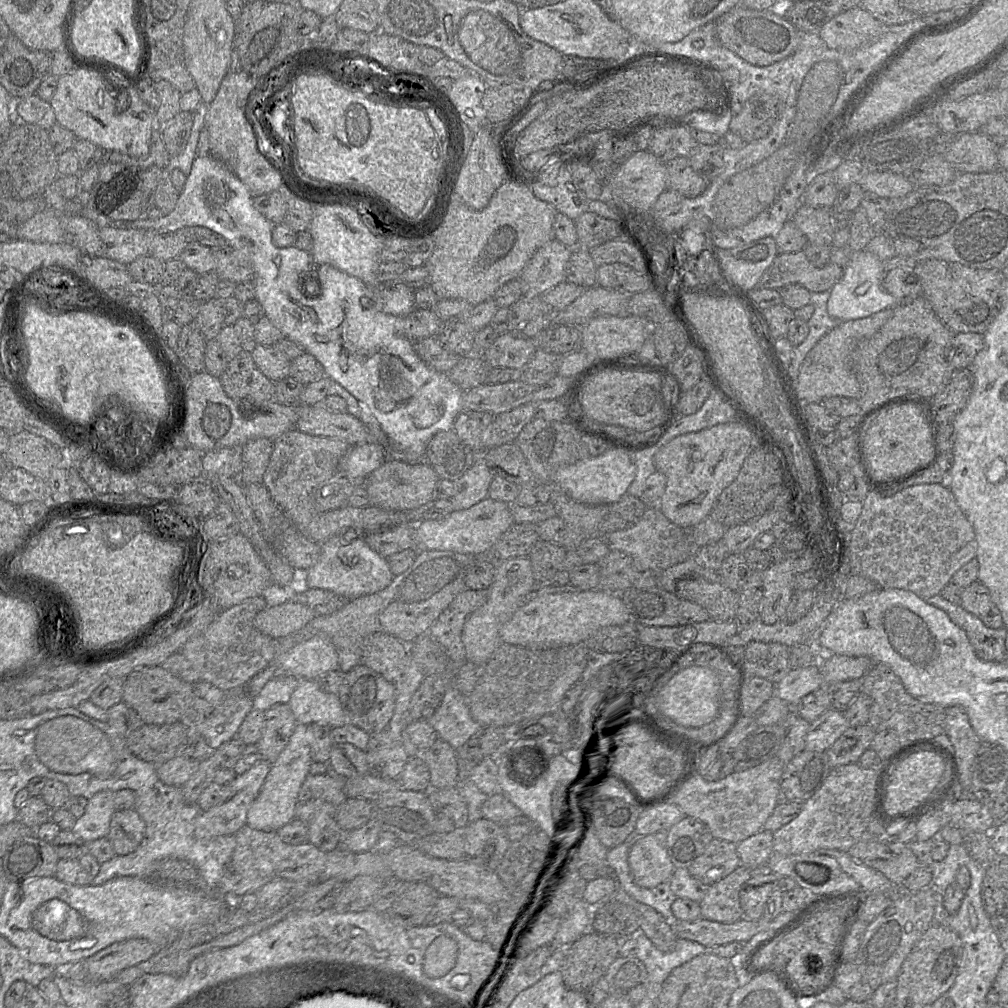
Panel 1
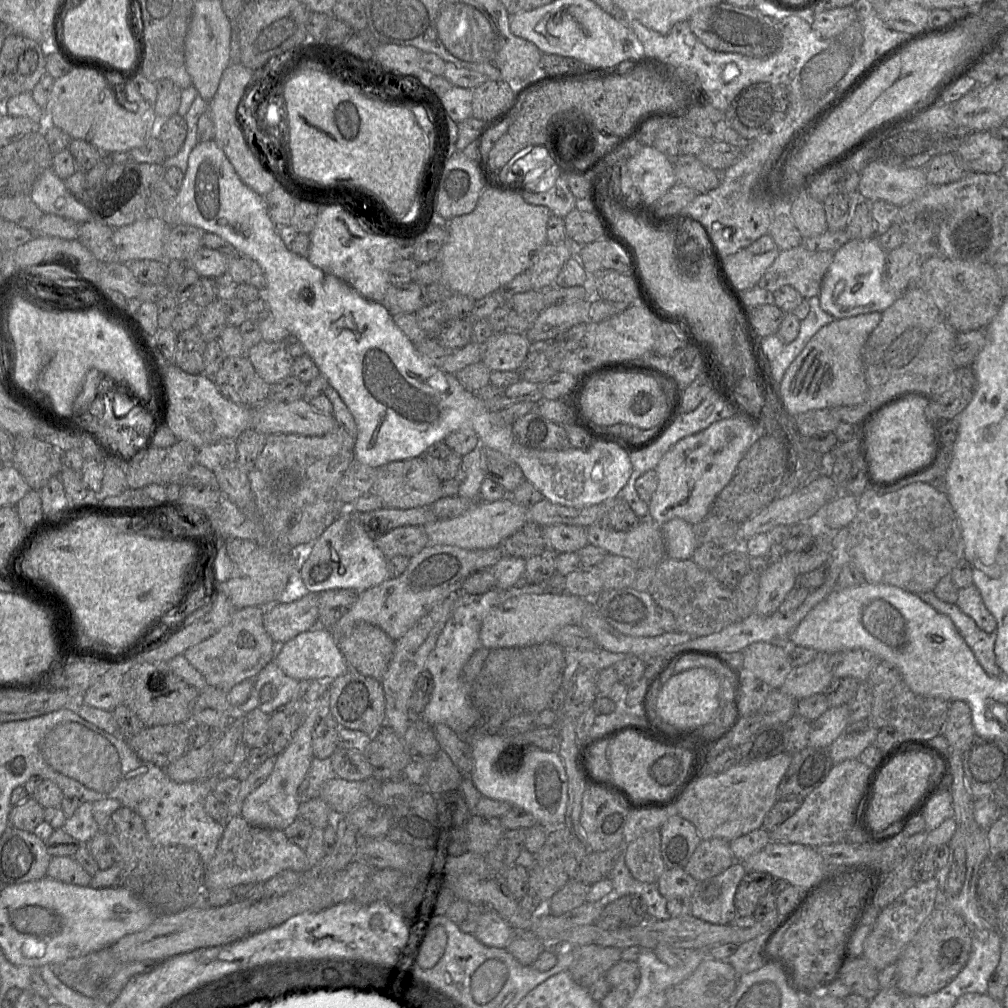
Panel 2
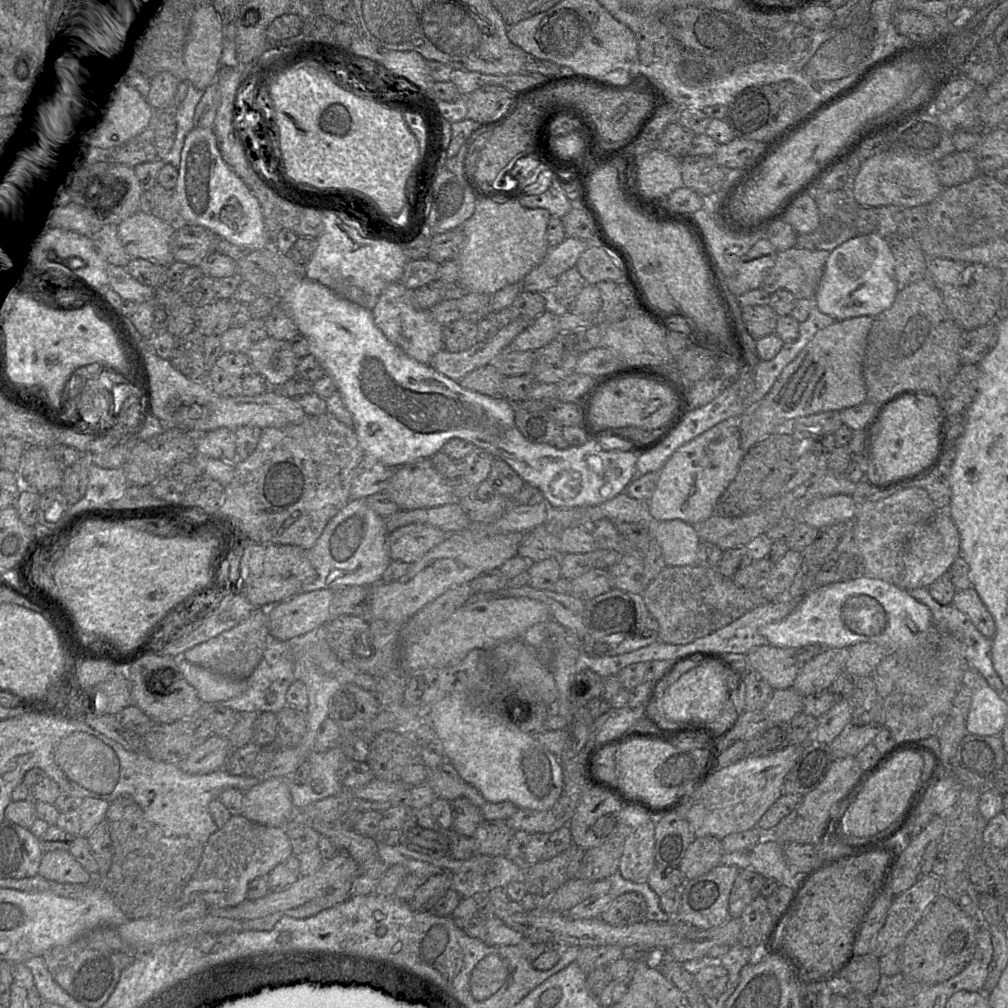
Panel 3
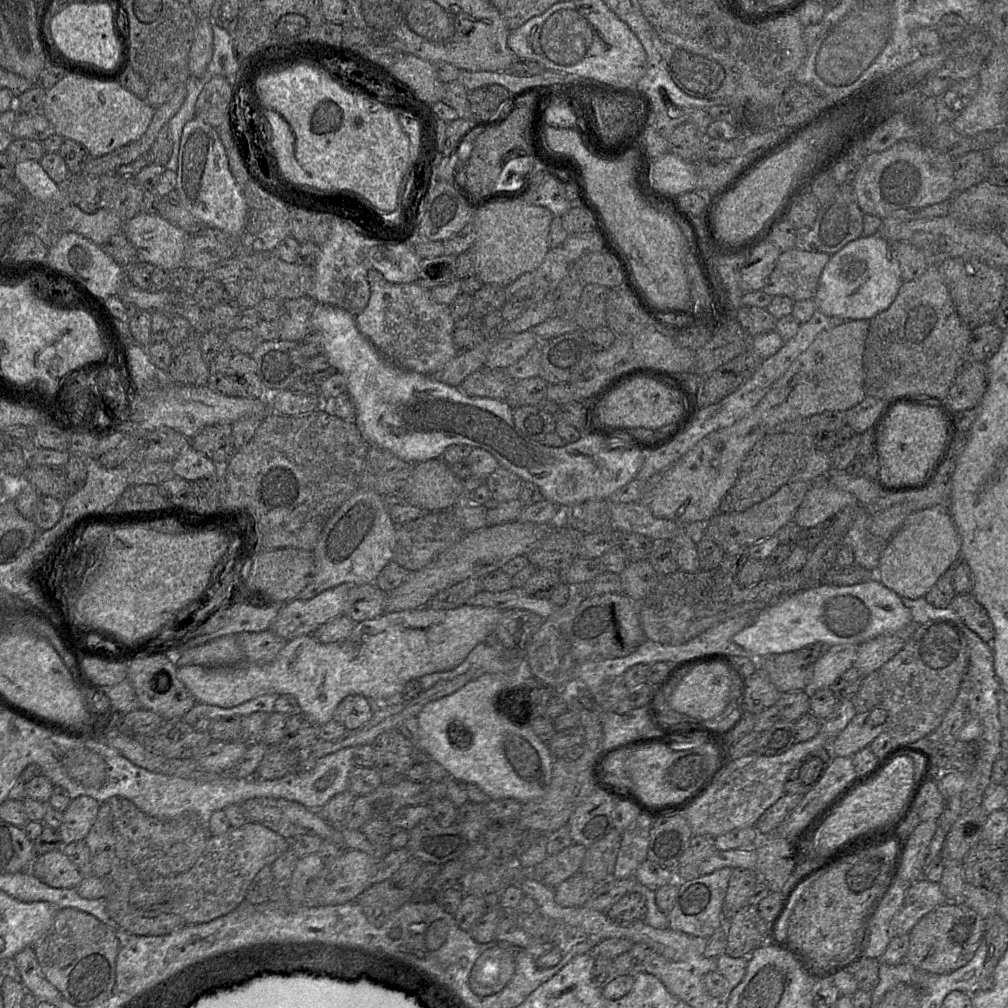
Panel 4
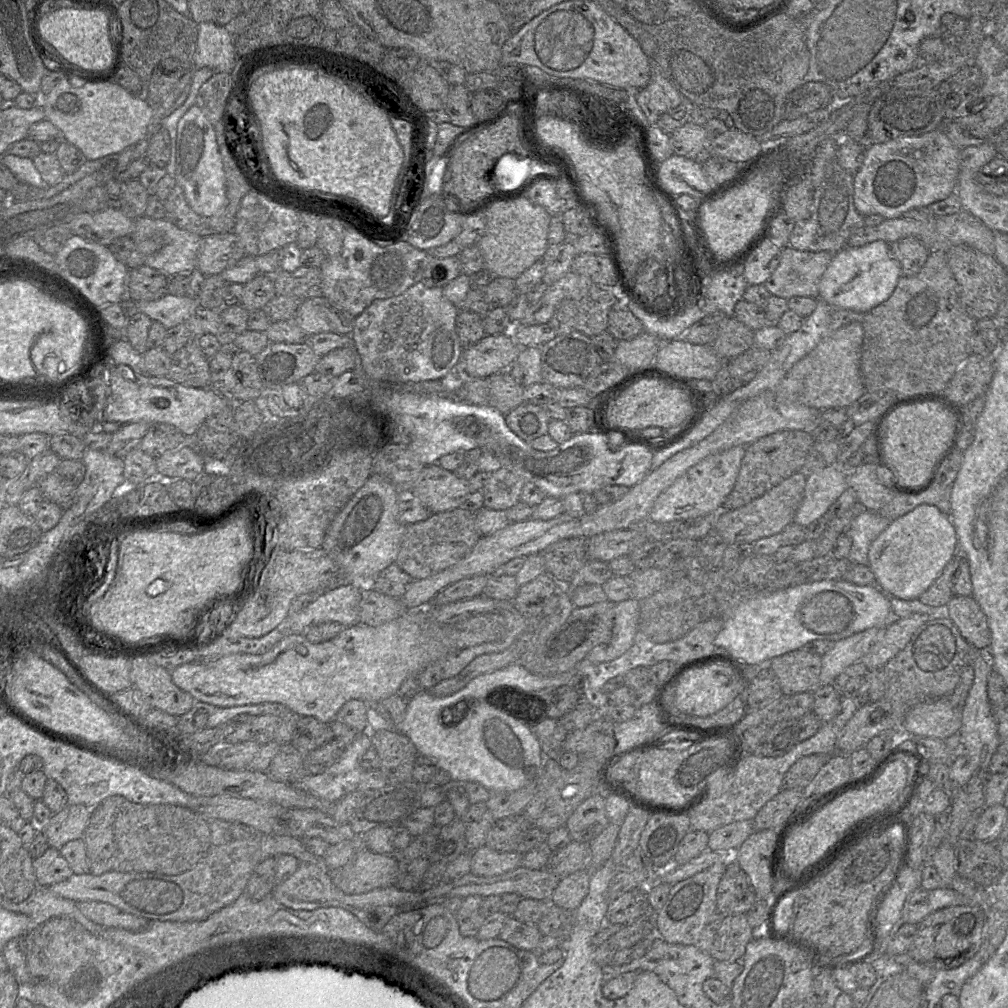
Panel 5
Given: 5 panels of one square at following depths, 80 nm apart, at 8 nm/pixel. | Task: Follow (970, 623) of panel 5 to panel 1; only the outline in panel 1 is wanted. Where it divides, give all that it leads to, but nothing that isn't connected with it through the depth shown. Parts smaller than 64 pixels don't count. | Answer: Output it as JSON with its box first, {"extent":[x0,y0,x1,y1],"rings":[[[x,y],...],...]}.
{"extent":[961,580,1004,629],"rings":[[[978,580],[963,589],[961,606],[989,628],[998,629],[1004,626],[1001,612],[992,600],[988,588]]]}

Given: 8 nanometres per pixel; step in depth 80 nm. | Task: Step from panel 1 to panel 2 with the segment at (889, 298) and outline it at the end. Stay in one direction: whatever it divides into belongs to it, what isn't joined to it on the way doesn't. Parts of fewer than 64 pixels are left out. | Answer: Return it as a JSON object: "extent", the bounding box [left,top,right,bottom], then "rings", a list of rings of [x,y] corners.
{"extent":[819,236,899,319],"rings":[[[877,236],[863,240],[849,240],[833,253],[833,261],[823,279],[819,294],[821,308],[835,319],[849,318],[872,312],[882,313],[899,297],[891,288],[885,285],[885,266],[887,251],[877,240]]]}

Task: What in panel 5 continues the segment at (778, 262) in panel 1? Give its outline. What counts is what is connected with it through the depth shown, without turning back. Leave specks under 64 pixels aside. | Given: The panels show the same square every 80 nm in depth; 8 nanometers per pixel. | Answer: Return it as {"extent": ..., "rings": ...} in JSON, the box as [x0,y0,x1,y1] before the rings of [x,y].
{"extent":[763,246,830,298],"rings":[[[790,246],[782,248],[780,261],[763,284],[772,296],[784,298],[819,298],[819,284],[830,264],[830,252],[800,251]]]}

